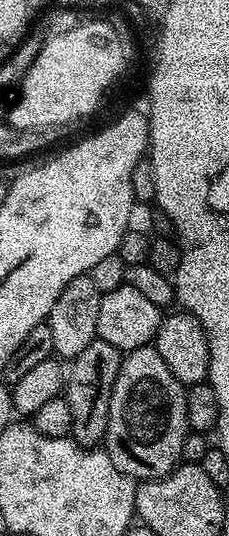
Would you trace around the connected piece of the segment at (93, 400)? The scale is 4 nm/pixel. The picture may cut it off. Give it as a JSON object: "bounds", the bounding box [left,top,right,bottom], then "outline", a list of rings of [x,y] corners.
{"bounds":[65,340,122,448],"outline":[[[102,340],[91,342],[89,348],[85,348],[85,352],[81,352],[70,363],[65,374],[65,397],[69,408],[73,411],[70,437],[80,446],[95,448],[106,439],[109,400],[122,363],[121,351],[113,348],[113,344]]]}

